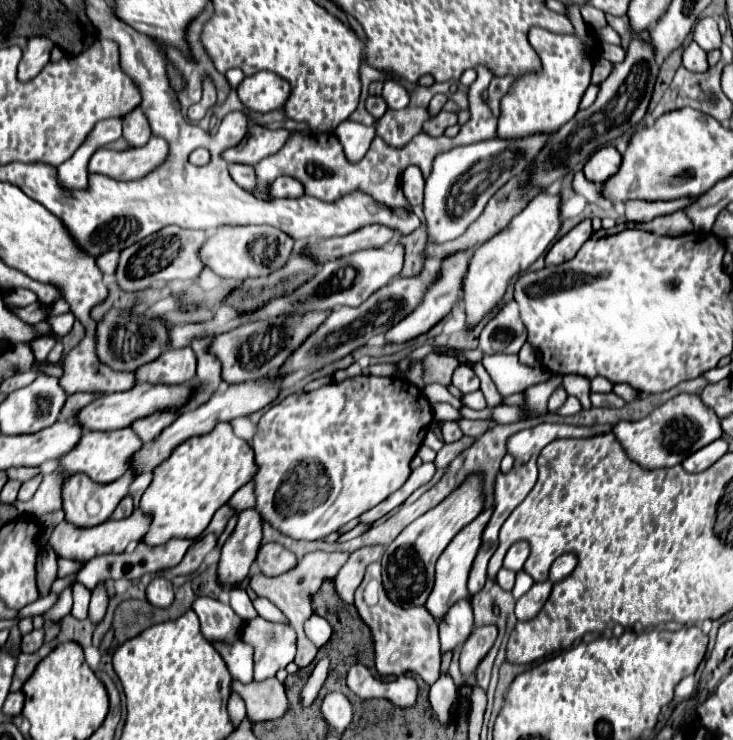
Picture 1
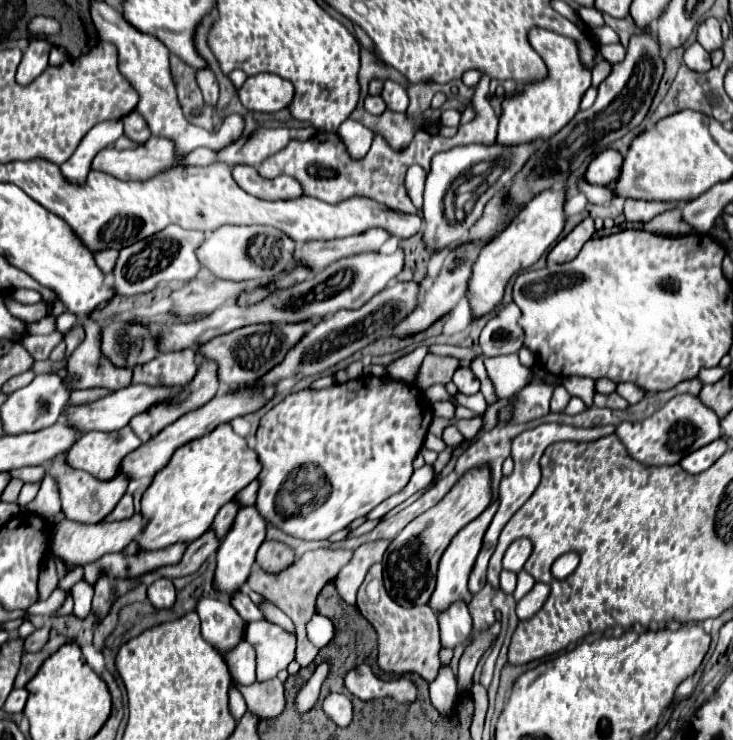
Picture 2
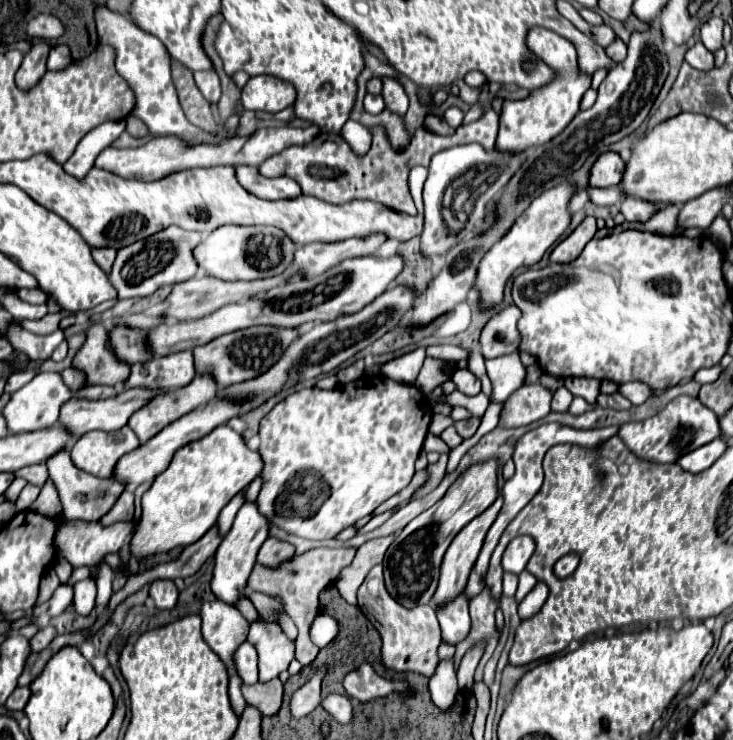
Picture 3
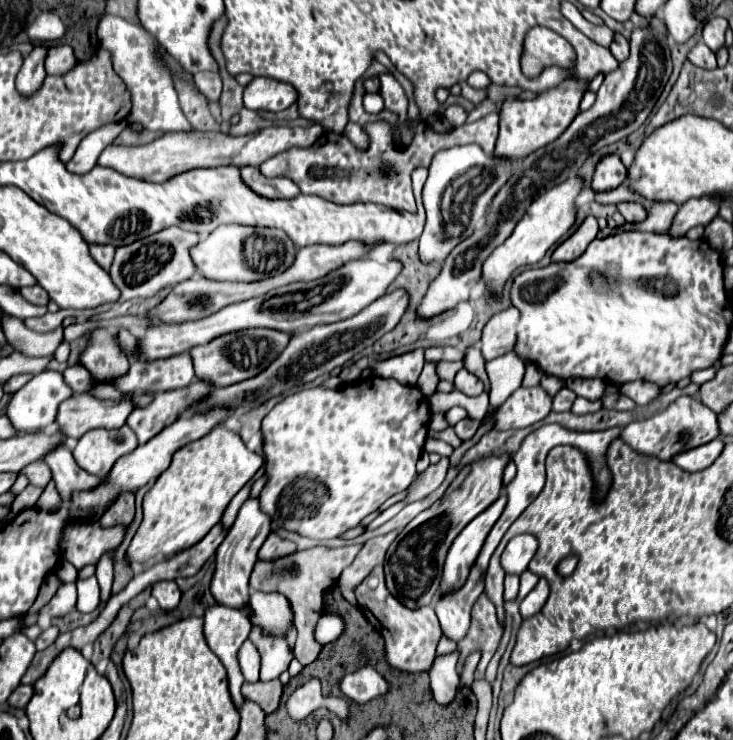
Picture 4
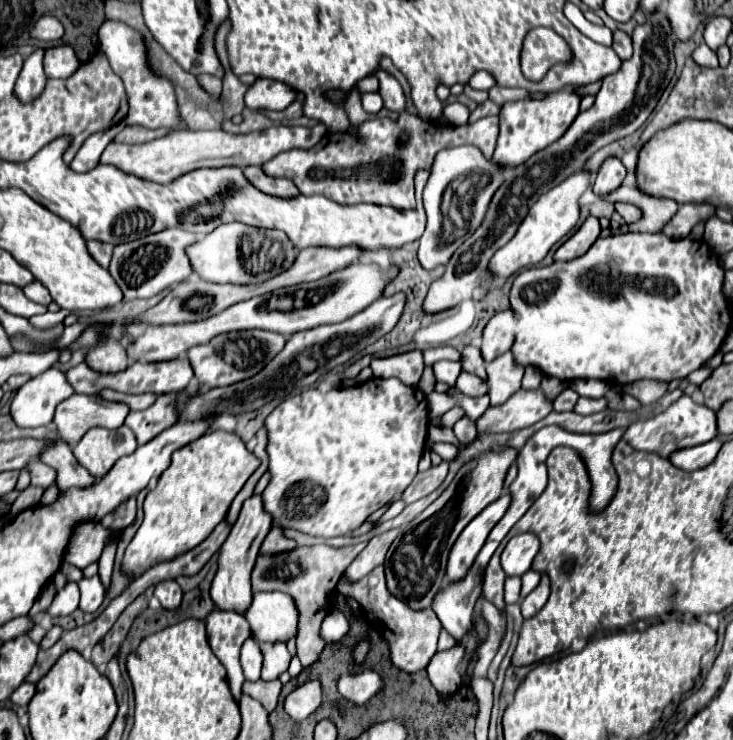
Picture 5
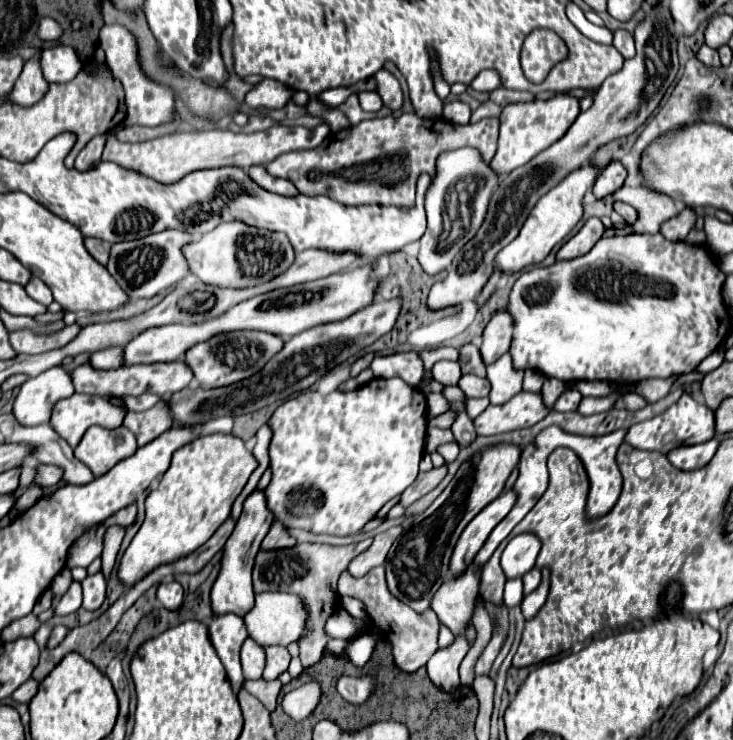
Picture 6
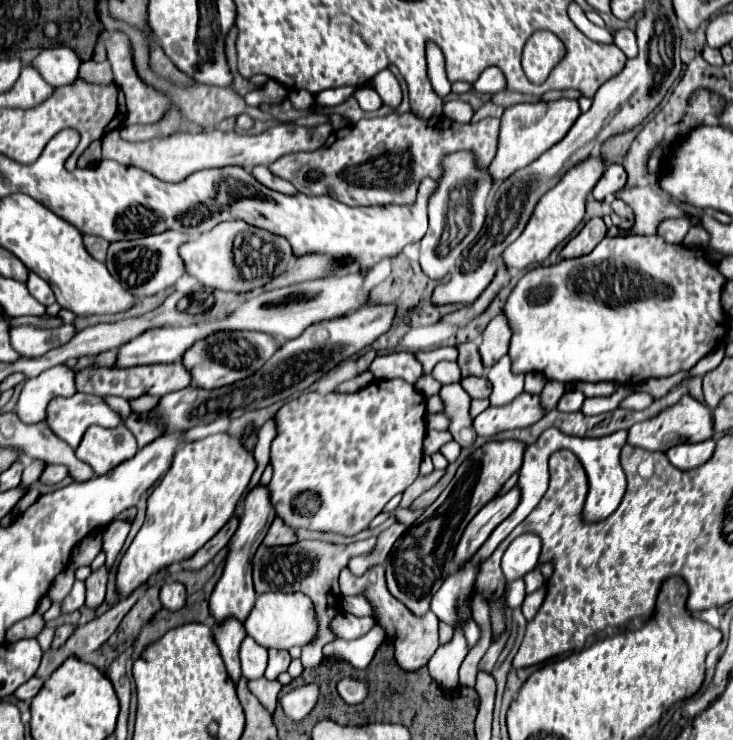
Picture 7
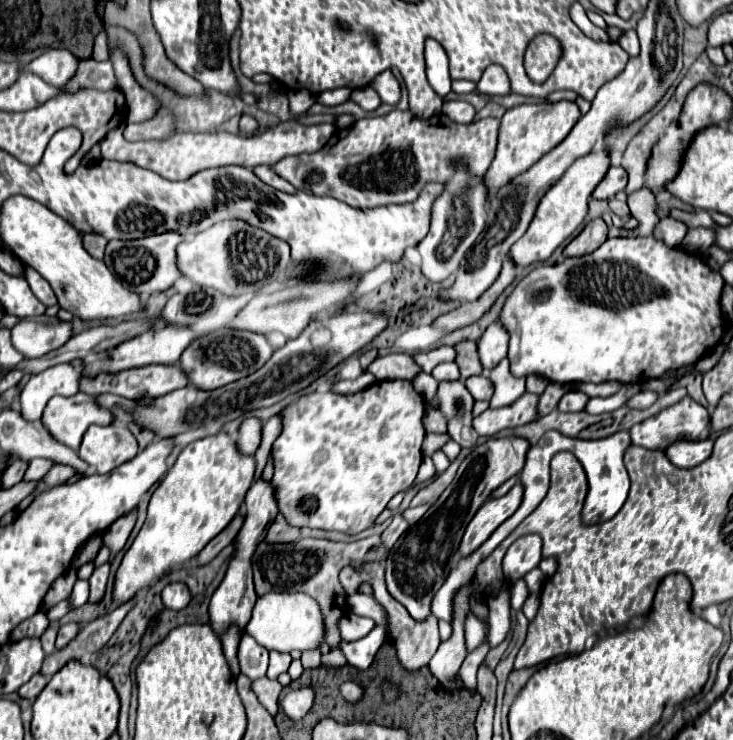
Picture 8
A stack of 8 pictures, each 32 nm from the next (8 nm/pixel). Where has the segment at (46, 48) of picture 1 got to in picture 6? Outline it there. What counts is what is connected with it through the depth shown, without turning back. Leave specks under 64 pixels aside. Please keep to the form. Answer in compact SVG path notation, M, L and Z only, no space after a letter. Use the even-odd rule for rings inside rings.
M40 52L24 62L24 70L16 80L10 98L20 106L36 104L48 90L48 82L40 70Z

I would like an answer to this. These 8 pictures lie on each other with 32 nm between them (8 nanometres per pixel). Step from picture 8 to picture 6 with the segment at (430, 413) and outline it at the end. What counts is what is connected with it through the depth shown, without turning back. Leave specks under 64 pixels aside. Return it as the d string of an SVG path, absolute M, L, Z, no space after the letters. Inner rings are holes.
M446 412L442 416L436 416L436 418L430 418L430 426L436 426L436 428L450 428L454 424L454 418L456 418L456 412Z

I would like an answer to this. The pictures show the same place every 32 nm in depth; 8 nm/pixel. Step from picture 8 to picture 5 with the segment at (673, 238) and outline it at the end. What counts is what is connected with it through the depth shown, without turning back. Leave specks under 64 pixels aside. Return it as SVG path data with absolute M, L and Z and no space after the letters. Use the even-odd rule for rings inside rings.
M684 204L676 212L676 216L668 222L668 226L664 228L664 234L674 240L686 238L688 232L698 222L706 222L714 212L716 212L716 208L712 208L712 204Z

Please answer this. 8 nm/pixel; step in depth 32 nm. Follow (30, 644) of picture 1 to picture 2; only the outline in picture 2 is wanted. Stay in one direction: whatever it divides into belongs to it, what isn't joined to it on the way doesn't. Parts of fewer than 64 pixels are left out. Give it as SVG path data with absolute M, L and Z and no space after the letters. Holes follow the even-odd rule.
M42 626L40 630L34 630L28 638L24 638L24 652L38 652L48 642L50 630L50 626Z

